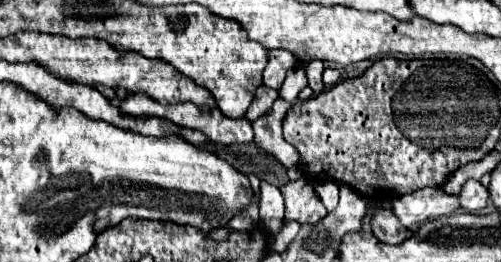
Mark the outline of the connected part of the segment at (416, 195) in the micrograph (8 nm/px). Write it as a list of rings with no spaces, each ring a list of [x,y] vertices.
[[[424,187],[394,201],[394,215],[408,229],[416,227],[426,219],[456,213],[458,209],[460,207],[456,197],[442,193],[440,187]]]

